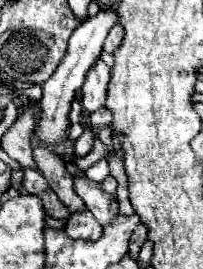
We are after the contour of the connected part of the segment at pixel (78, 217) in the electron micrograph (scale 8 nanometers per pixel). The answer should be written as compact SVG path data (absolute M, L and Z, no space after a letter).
M88 210L70 214L68 224L66 224L66 234L72 240L98 240L102 236L102 226L88 214Z

